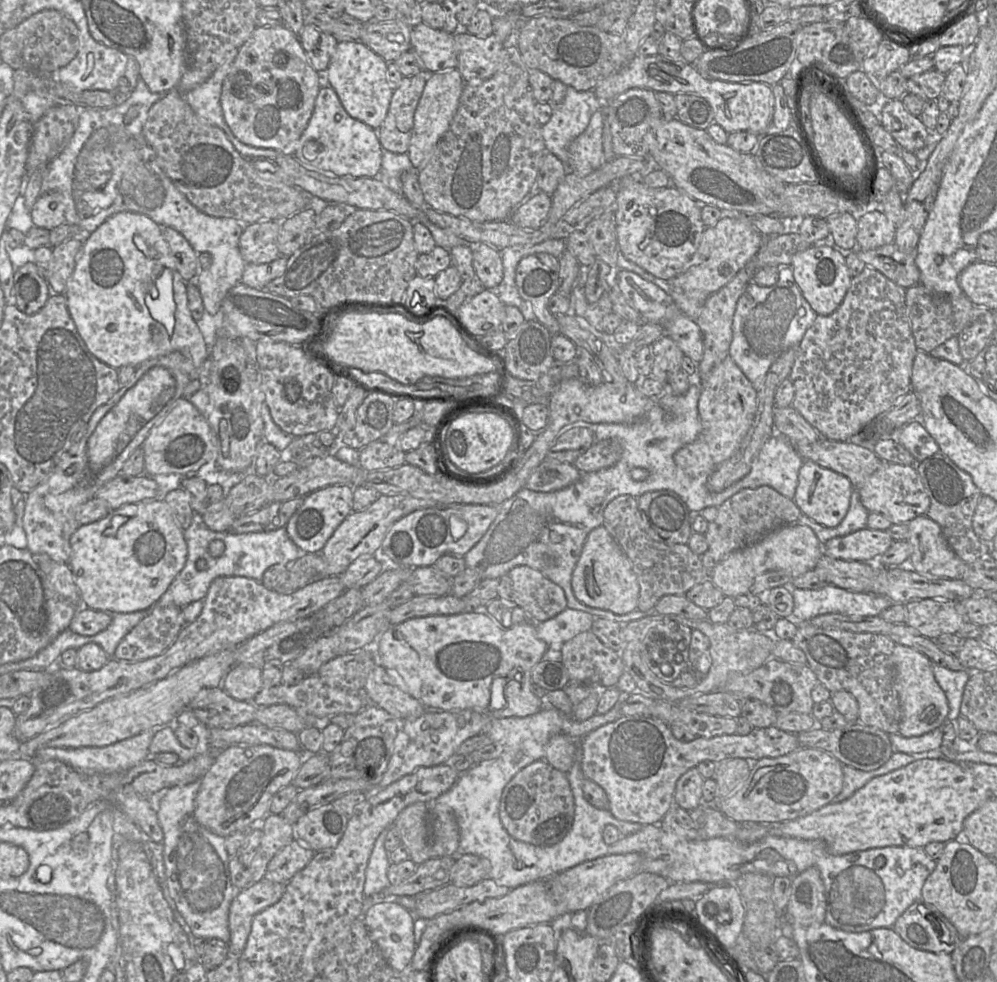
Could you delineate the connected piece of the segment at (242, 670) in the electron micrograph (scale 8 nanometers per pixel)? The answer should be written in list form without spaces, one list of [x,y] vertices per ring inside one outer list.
[[[235,664],[223,678],[224,691],[239,701],[251,701],[263,687],[260,668]]]

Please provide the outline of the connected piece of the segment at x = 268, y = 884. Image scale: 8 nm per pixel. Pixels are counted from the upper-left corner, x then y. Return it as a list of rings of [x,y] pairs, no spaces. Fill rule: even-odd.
[[[262,879],[243,890],[236,890],[228,916],[230,940],[229,955],[240,956],[251,931],[256,914],[277,903],[285,892],[286,884]]]

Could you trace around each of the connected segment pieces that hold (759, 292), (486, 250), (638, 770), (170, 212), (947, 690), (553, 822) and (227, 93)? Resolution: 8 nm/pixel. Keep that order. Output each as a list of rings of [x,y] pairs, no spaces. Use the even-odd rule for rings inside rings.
[[[778,266],[779,278],[773,286],[749,282],[737,301],[733,316],[733,338],[729,356],[758,391],[772,364],[788,349],[796,348],[817,313],[795,282],[792,266]]]
[[[486,243],[470,244],[476,277],[485,289],[495,289],[503,279],[500,252]]]
[[[643,715],[621,716],[616,721],[607,723],[591,731],[580,740],[581,769],[583,771],[585,778],[595,782],[600,787],[602,787],[603,790],[605,791],[608,798],[607,810],[609,810],[610,813],[618,820],[640,823],[642,825],[658,825],[660,823],[660,821],[664,818],[664,816],[668,812],[670,812],[674,806],[674,794],[675,794],[676,783],[678,779],[688,770],[692,768],[696,768],[703,761],[712,761],[716,764],[719,764],[728,759],[735,759],[735,758],[753,759],[755,761],[758,761],[762,758],[781,757],[796,751],[800,747],[801,746],[799,744],[798,737],[796,734],[782,731],[774,725],[768,728],[753,728],[752,731],[747,735],[738,735],[738,734],[721,735],[710,739],[696,737],[694,740],[690,742],[681,742],[673,736],[671,728],[668,724],[666,724],[665,722],[659,719],[650,716],[643,716]]]
[[[139,77],[135,89],[132,91],[130,96],[122,104],[114,105],[109,108],[83,109],[82,112],[80,113],[78,125],[71,140],[67,144],[67,146],[63,149],[63,151],[47,165],[44,172],[40,192],[41,194],[46,194],[51,192],[61,193],[64,198],[66,222],[69,224],[74,224],[79,226],[83,230],[83,233],[92,233],[101,224],[103,224],[110,216],[123,211],[130,211],[130,212],[136,212],[136,213],[147,215],[161,227],[172,227],[173,229],[181,233],[197,253],[207,252],[212,256],[212,264],[210,265],[210,267],[203,270],[201,273],[197,275],[198,276],[197,287],[200,291],[203,300],[205,312],[208,312],[208,314],[219,314],[221,310],[221,304],[224,298],[226,297],[227,293],[237,284],[241,283],[246,262],[242,258],[242,255],[239,250],[239,239],[241,234],[243,233],[243,229],[245,229],[250,223],[246,223],[245,221],[238,221],[235,220],[234,218],[215,217],[200,211],[186,198],[186,196],[182,192],[180,192],[176,188],[173,182],[165,175],[163,170],[159,167],[159,165],[156,162],[156,153],[152,149],[152,147],[146,142],[145,137],[143,135],[143,127],[147,120],[150,107],[159,99],[161,99],[164,95],[165,93],[151,92],[147,87],[147,85],[145,84],[145,82]],[[130,108],[137,109],[138,115],[129,124],[125,124],[124,116]]]
[[[932,663],[932,669],[937,683],[948,700],[949,712],[946,719],[955,721],[960,716],[963,692],[970,674],[966,671],[953,671],[936,663]]]
[[[545,759],[534,761],[521,769],[503,789],[499,805],[500,820],[509,835],[537,846],[552,846],[560,842],[571,829],[574,814],[574,797],[567,774],[554,768]]]
[[[285,25],[256,27],[224,79],[220,104],[225,122],[239,141],[293,156],[319,90],[320,75],[311,66],[299,36]]]

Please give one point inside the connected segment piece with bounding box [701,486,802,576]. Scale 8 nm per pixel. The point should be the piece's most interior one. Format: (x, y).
(747, 516)

